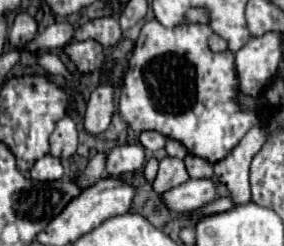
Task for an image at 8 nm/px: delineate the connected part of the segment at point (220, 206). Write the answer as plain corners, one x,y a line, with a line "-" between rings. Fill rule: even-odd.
215,198
211,204
207,204
201,212
203,214
217,214
217,212
227,212
233,208
231,198

